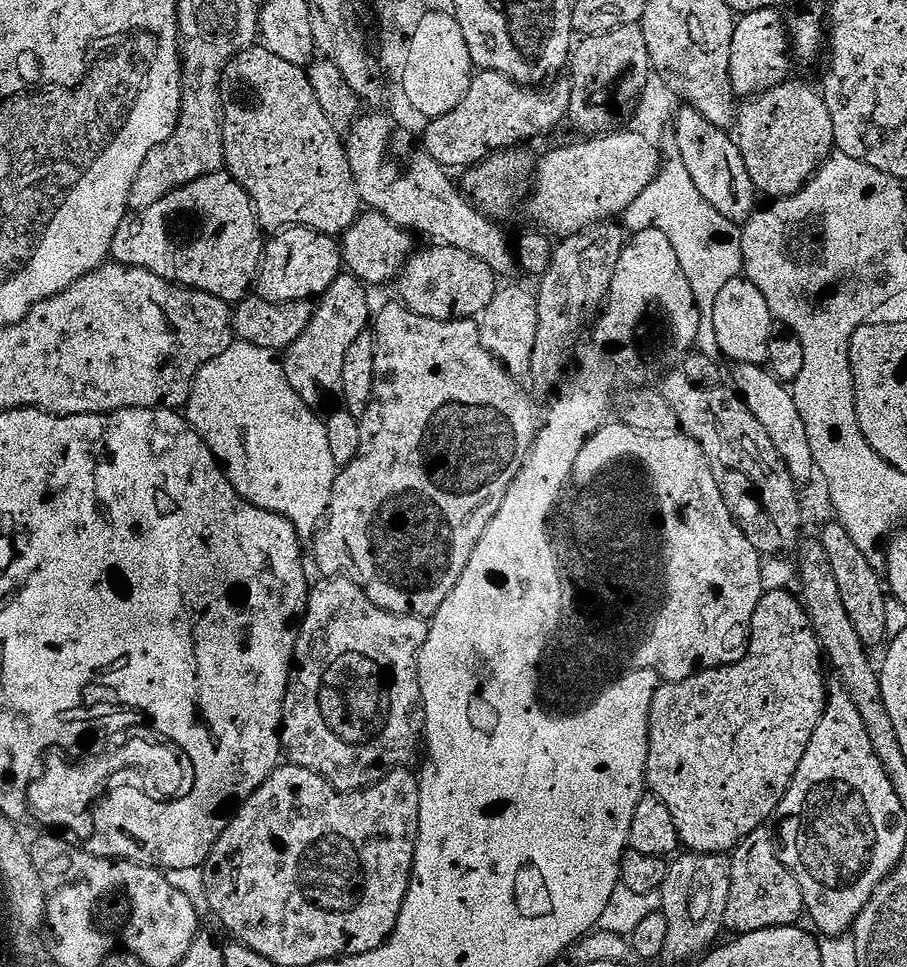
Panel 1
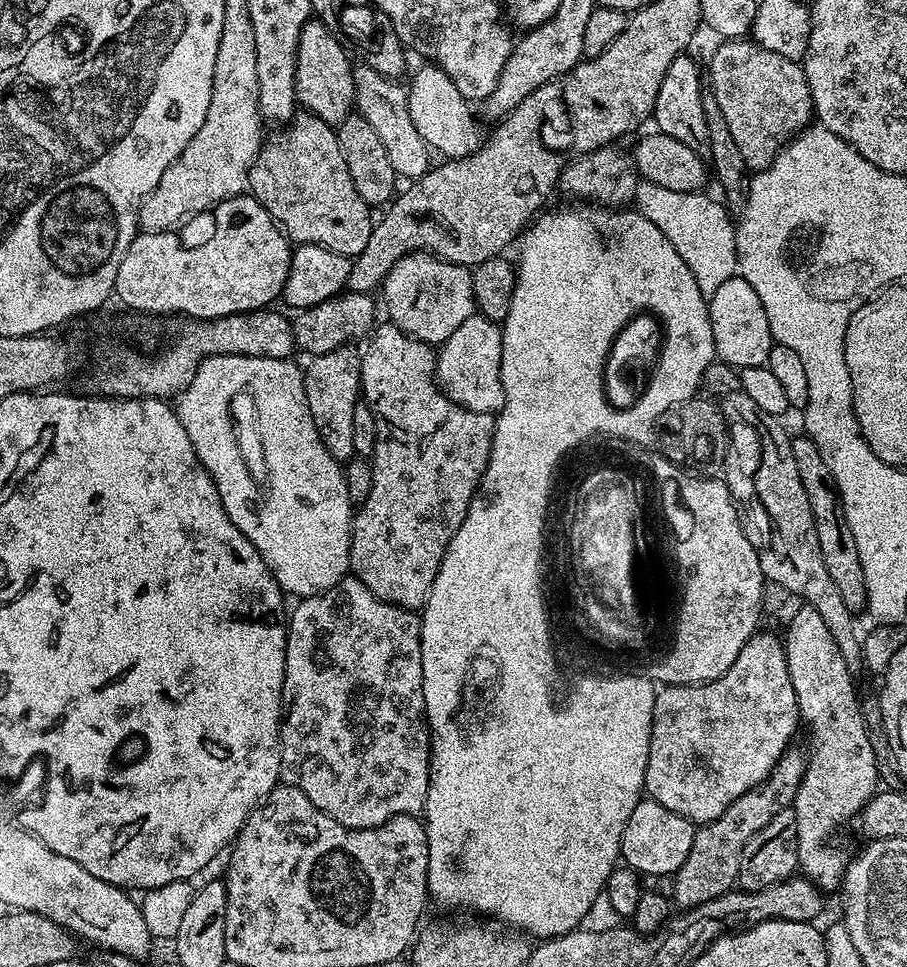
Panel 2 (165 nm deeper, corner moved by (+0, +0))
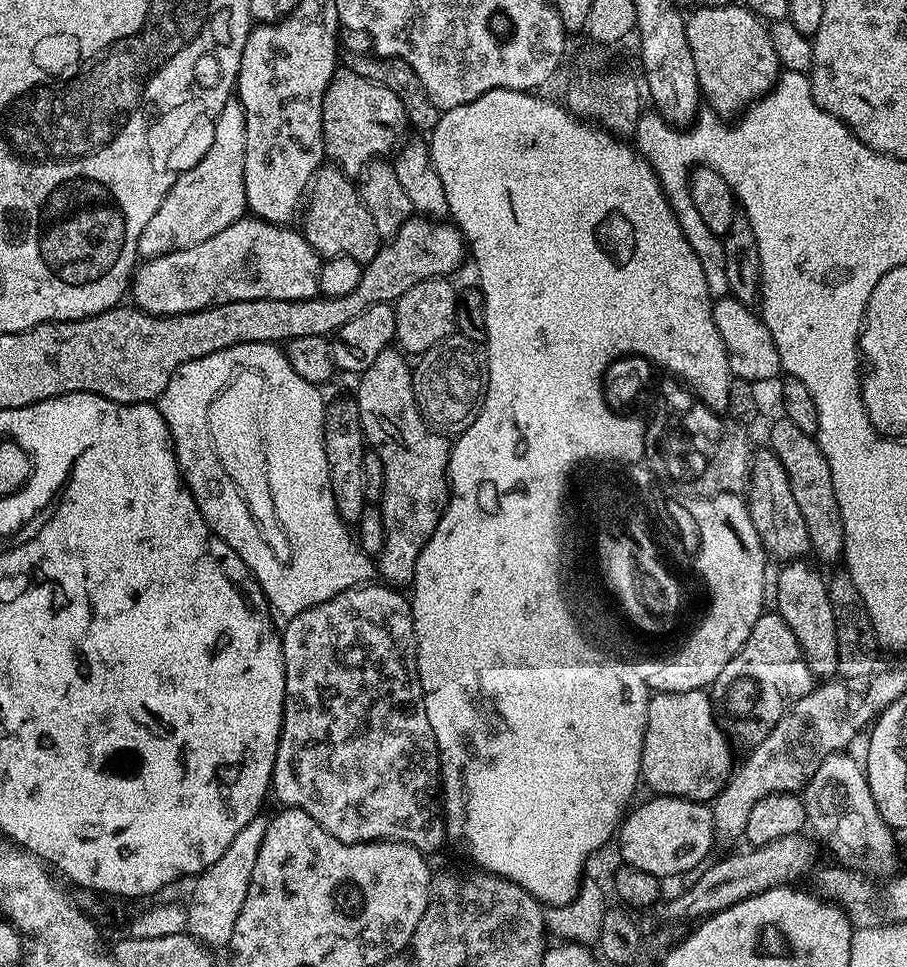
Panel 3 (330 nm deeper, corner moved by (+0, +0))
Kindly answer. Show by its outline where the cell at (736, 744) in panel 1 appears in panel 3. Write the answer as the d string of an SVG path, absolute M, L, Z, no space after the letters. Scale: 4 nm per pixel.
M707 691L649 695L640 775L643 783L653 788L651 791L655 795L701 802L715 800L734 771L731 747L733 745L718 723L717 709Z

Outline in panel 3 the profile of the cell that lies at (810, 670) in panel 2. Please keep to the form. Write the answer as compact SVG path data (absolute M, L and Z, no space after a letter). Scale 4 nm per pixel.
M807 559L789 560L780 568L778 574L778 602L775 611L788 623L794 638L798 638L804 661L810 666L813 677L832 678L837 675L838 666L838 639L835 633L834 613L831 610L828 586L825 577L820 577L820 572L815 568L815 563L807 564Z

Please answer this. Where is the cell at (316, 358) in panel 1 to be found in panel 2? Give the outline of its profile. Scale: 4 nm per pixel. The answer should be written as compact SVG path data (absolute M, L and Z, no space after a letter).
M351 343L311 357L303 369L306 403L310 405L310 418L318 430L318 438L335 460L347 462L354 456L354 406L361 403L359 347Z

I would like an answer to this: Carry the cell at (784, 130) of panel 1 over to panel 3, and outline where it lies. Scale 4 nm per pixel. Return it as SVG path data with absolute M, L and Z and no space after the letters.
M743 3L693 8L687 13L684 29L686 42L690 42L690 54L694 54L701 97L717 116L732 118L743 113L753 100L760 99L776 84L782 67L774 52L769 29L765 21Z

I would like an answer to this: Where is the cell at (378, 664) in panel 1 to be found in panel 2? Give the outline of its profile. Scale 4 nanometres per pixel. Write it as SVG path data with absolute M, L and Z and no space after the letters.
M355 578L342 579L330 590L326 590L317 596L303 597L303 599L301 599L297 604L300 605L298 605L293 612L291 609L290 615L286 620L288 641L286 642L286 662L284 663L284 698L282 701L284 709L282 712L282 719L280 721L280 780L285 784L294 786L298 790L302 790L302 794L306 794L306 798L310 798L310 802L314 802L314 806L318 806L318 810L322 810L322 814L326 814L330 818L334 818L334 822L338 822L347 828L377 828L395 816L419 817L424 811L424 803L426 802L426 794L428 793L428 783L430 782L430 760L432 759L432 742L428 730L428 722L424 718L424 695L422 694L422 650L420 649L420 616L417 615L415 611L407 608L400 608L396 604L387 604L384 600L380 600L362 581Z

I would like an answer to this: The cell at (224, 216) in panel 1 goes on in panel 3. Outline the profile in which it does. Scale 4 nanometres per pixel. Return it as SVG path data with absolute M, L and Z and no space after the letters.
M245 218L226 226L222 234L198 242L198 246L144 260L130 281L131 303L152 316L181 316L239 300L313 300L321 295L322 257L294 229Z

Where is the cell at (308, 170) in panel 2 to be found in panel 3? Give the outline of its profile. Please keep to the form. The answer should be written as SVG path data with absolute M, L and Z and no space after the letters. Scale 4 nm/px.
M335 166L321 167L311 185L302 212L303 220L302 234L308 240L308 245L321 257L345 256L354 258L363 266L369 264L382 247L382 238L378 230L374 230L374 218L370 218L357 185Z

